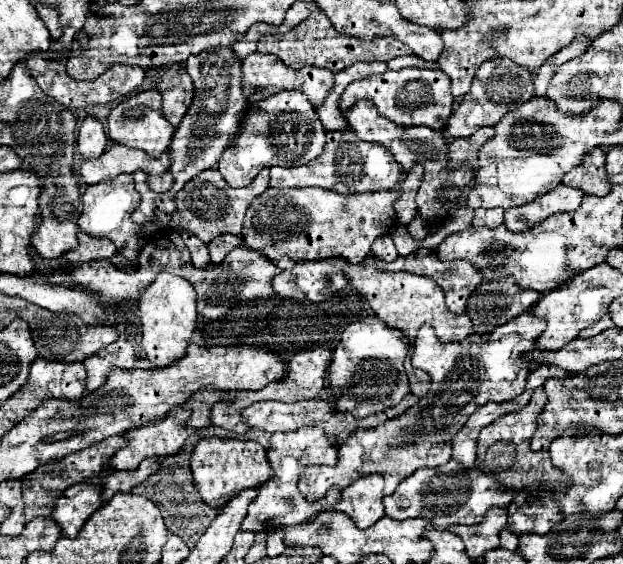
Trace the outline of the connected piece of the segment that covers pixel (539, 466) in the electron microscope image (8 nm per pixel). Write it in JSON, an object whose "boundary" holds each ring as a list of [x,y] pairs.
{"boundary":[[[538,387],[532,393],[532,399],[528,401],[528,405],[524,409],[518,409],[510,415],[504,415],[480,431],[476,467],[482,469],[486,475],[494,477],[496,481],[500,481],[504,489],[538,493],[540,489],[564,491],[568,485],[566,477],[556,467],[552,467],[548,451],[546,453],[534,453],[530,449],[530,439],[532,439],[536,425],[538,425],[536,415],[544,409],[544,405],[546,405],[546,393],[542,387]]]}

